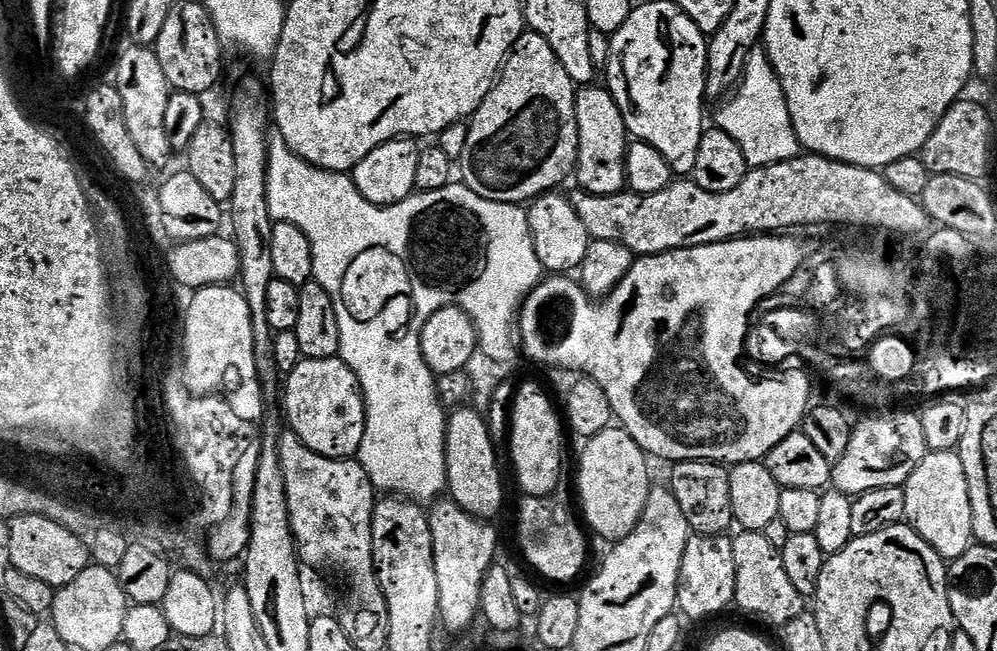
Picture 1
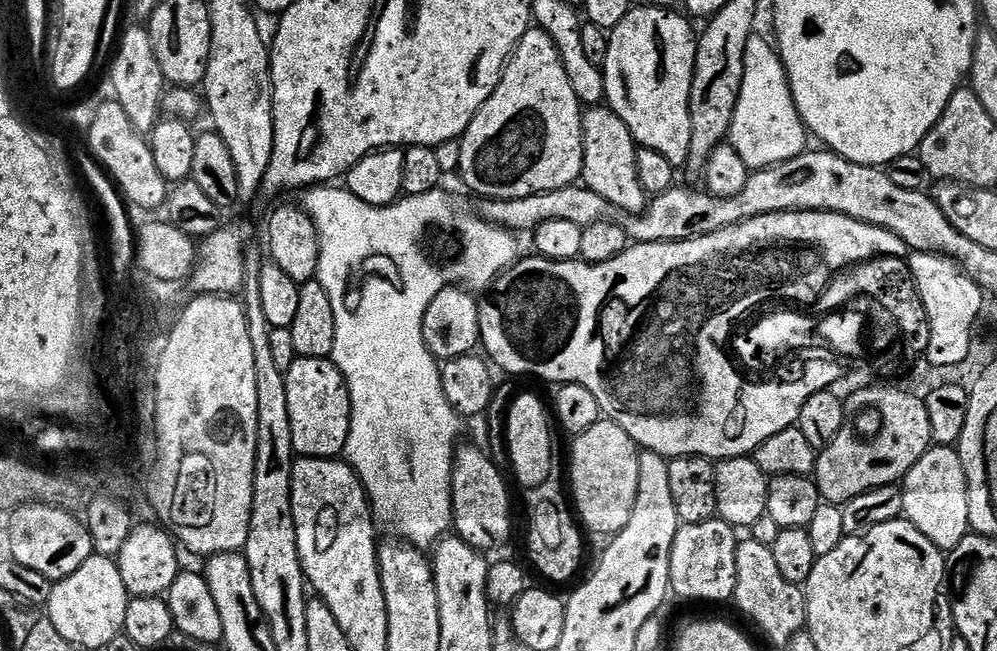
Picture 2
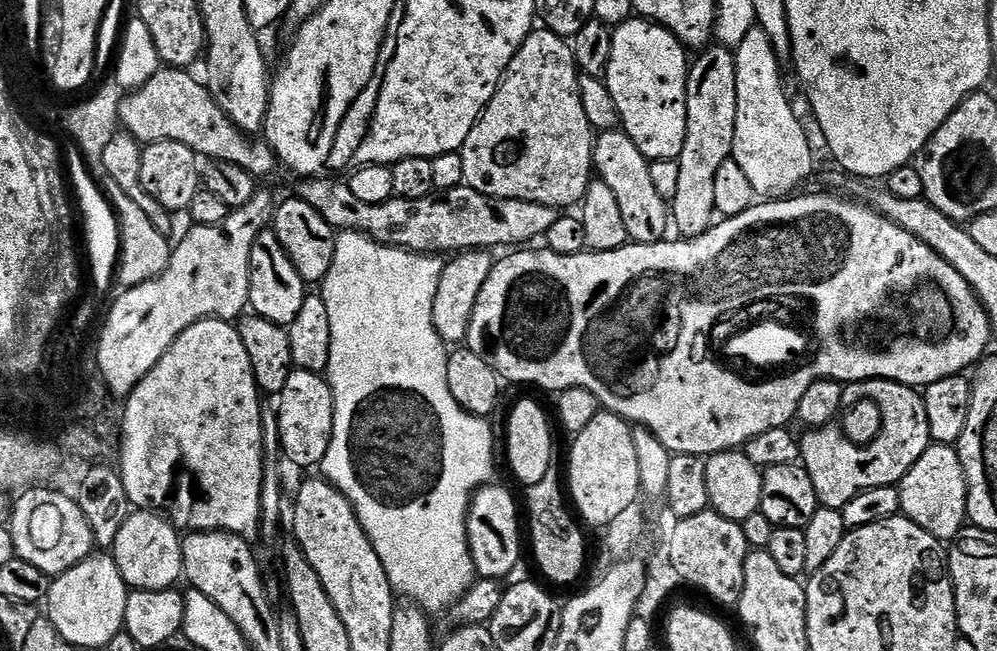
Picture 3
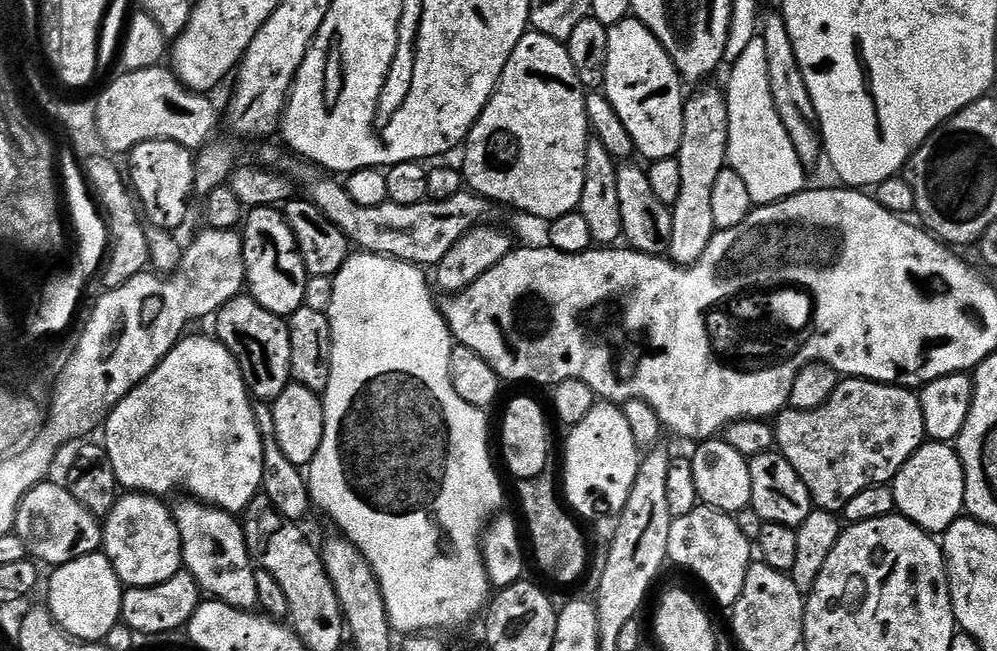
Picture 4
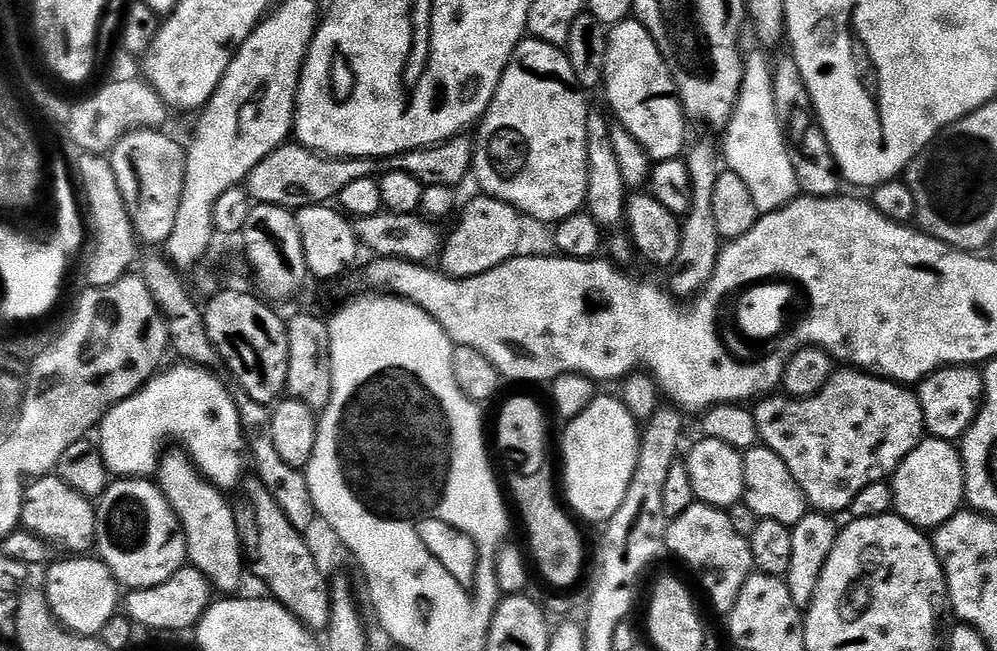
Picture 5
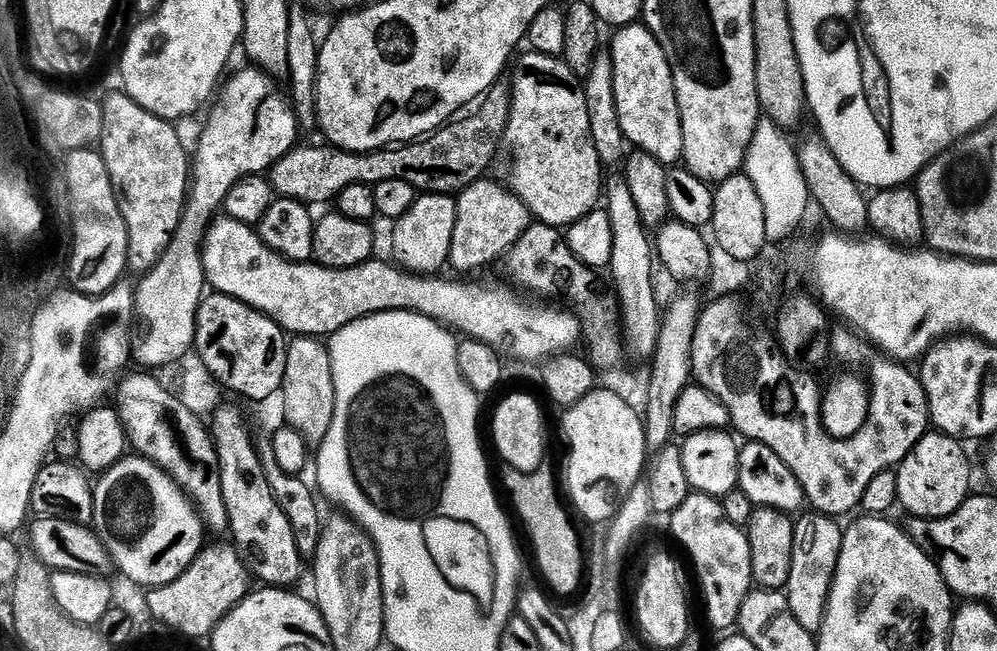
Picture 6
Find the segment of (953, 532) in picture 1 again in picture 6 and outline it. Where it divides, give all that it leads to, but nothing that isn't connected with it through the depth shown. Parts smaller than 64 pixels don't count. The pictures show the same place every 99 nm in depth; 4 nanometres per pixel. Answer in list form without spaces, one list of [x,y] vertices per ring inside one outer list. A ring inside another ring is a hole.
[[[932,430],[917,442],[911,454],[895,469],[898,480],[896,499],[899,507],[909,512],[909,517],[941,520],[963,506],[973,491],[972,468],[964,448],[956,437]]]

